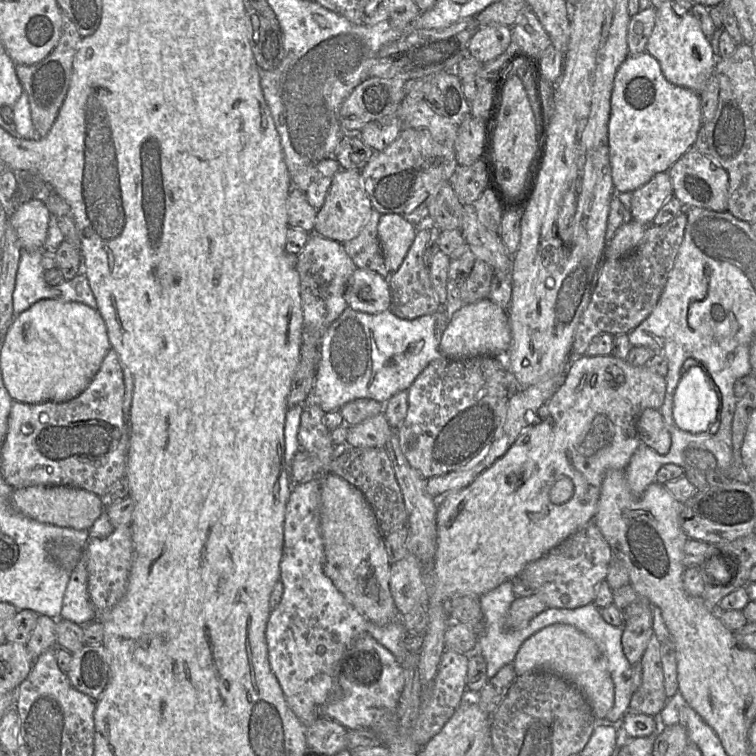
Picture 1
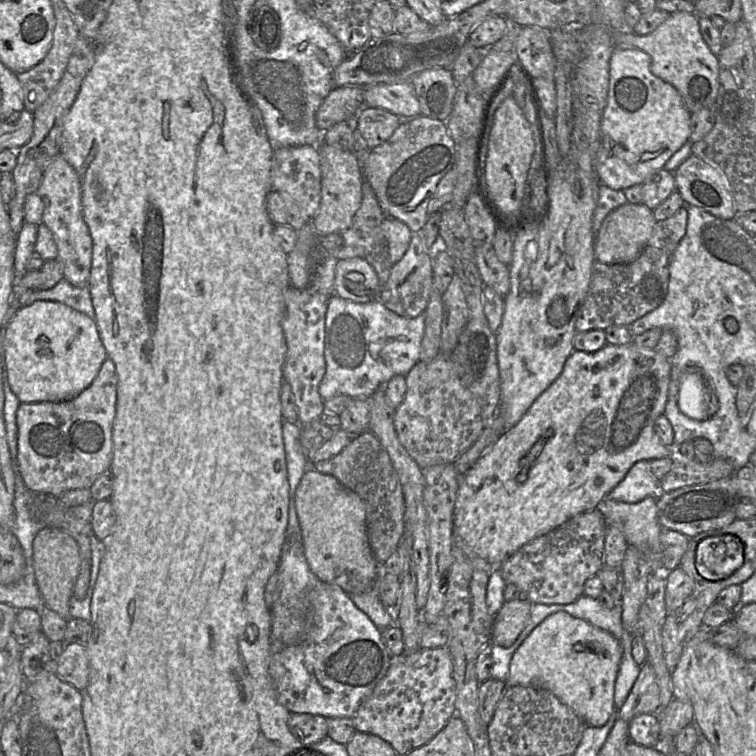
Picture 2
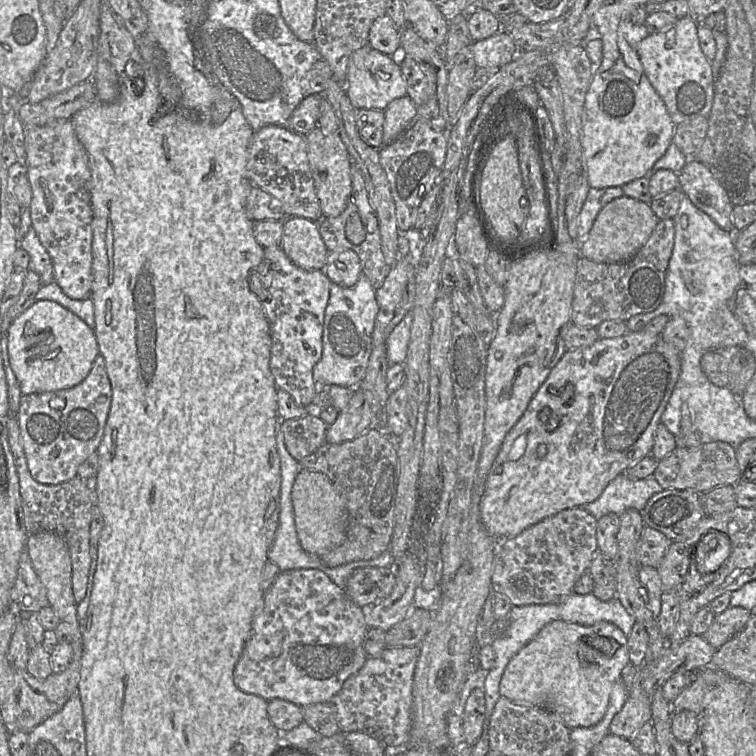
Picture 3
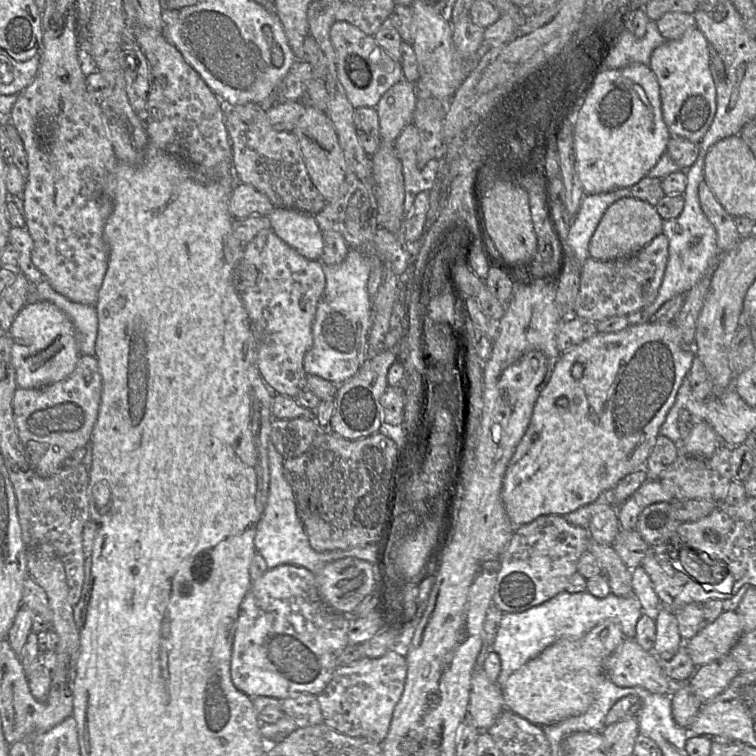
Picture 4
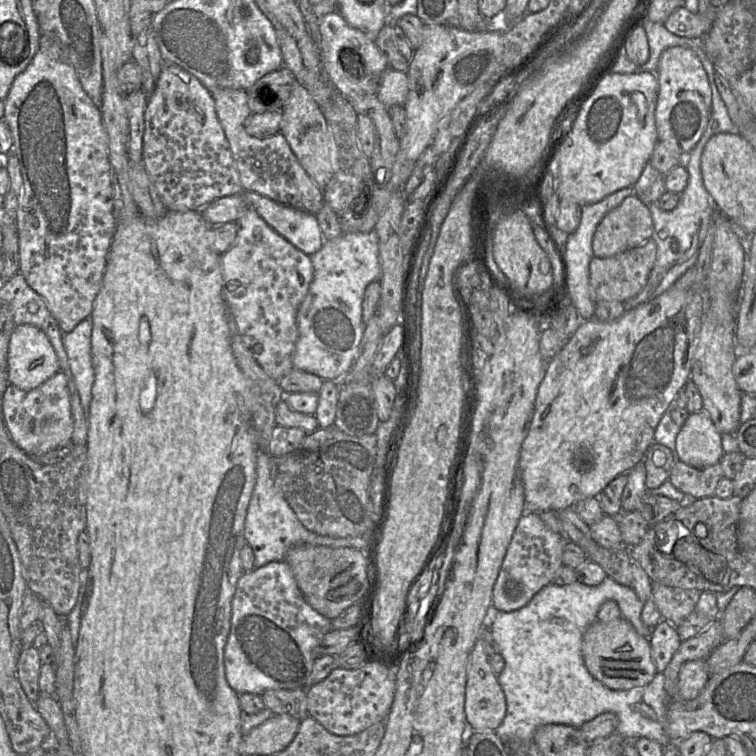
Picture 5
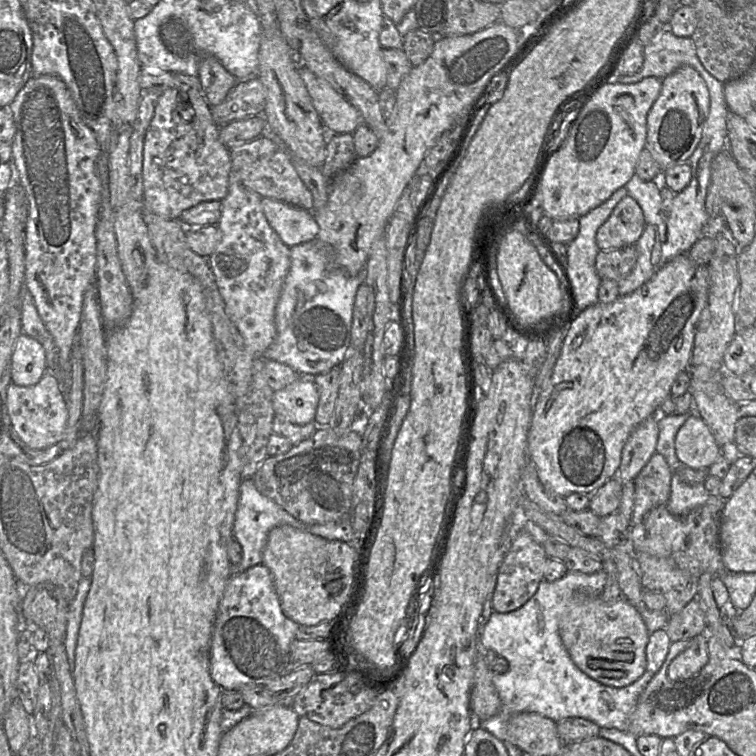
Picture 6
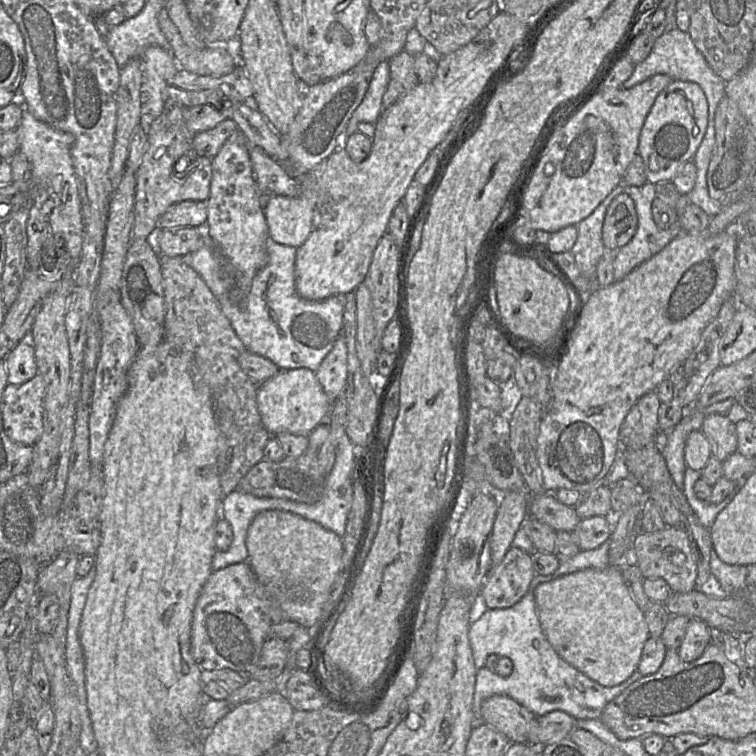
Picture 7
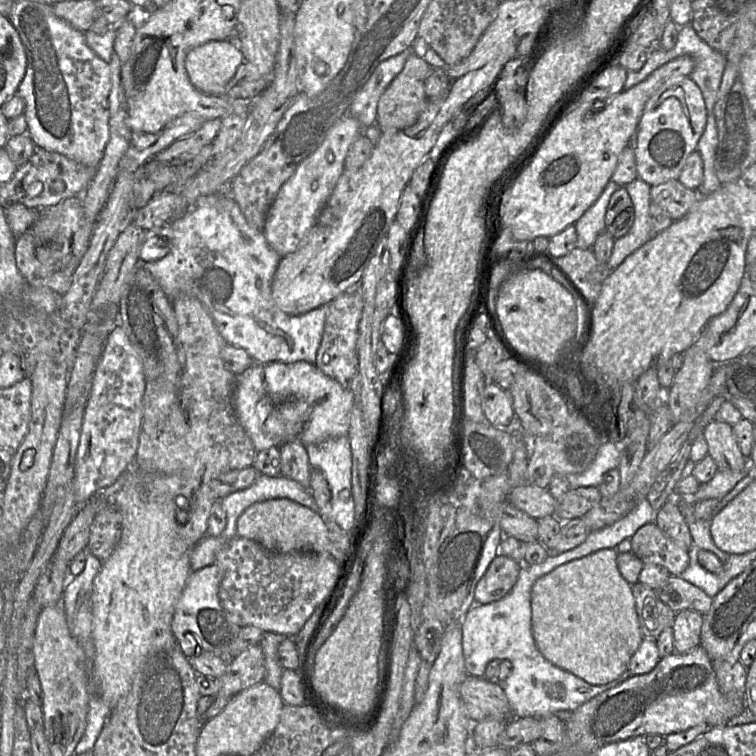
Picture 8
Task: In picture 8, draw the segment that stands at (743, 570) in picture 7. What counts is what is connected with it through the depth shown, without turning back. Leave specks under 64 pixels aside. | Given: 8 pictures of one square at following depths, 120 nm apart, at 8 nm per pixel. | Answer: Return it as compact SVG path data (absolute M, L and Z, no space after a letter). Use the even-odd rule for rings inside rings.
M675 496L672 500L676 500L678 507L685 518L690 530L693 548L703 549L714 553L724 564L729 554L720 550L714 543L710 534L710 523L708 520L698 520L693 514L693 505L682 501L682 497Z

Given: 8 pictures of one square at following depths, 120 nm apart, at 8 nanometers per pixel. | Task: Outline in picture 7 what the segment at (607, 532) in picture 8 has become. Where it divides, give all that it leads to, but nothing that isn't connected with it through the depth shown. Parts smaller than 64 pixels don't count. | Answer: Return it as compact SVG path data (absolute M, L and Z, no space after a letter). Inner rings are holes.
M610 538L597 548L585 551L581 550L577 555L573 556L569 560L560 562L557 570L552 574L535 574L529 585L527 593L515 605L509 608L488 609L478 620L471 623L468 637L473 653L474 664L477 669L473 699L474 718L482 718L481 705L485 699L493 695L506 695L526 707L536 716L543 716L549 712L559 710L566 712L576 719L599 719L603 709L610 701L620 695L632 683L643 677L643 675L636 670L627 680L613 687L605 687L591 680L556 653L546 639L537 615L534 591L538 585L557 579L565 574L570 574L583 569L606 568L609 565L609 547ZM490 654L496 654L499 657L507 657L512 661L513 670L508 677L501 677L485 667L486 659Z

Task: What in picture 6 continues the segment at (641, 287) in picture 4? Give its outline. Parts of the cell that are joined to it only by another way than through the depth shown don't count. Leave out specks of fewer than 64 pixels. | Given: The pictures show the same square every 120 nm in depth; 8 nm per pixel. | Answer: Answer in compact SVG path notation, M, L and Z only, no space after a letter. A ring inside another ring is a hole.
M635 245L599 251L595 262L596 272L601 280L610 279L619 282L631 273L637 257Z

